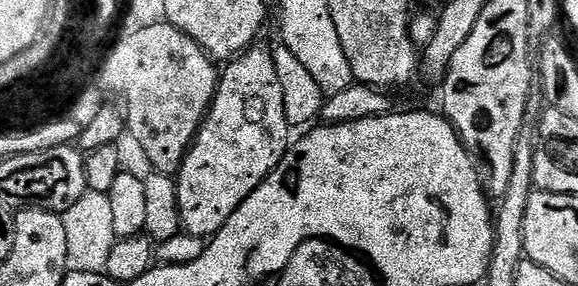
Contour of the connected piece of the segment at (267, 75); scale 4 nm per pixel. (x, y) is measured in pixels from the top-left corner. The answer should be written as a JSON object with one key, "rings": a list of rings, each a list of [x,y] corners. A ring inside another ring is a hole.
{"rings":[[[251,47],[245,53],[233,58],[221,70],[218,79],[218,89],[214,93],[214,101],[210,105],[210,110],[206,112],[206,120],[199,127],[194,141],[190,145],[190,150],[186,152],[186,158],[182,161],[181,167],[176,174],[176,184],[178,186],[178,210],[182,215],[182,228],[187,233],[191,233],[193,237],[203,239],[213,238],[214,234],[219,233],[224,227],[224,223],[228,223],[228,219],[232,219],[232,215],[240,207],[240,203],[244,203],[244,199],[248,199],[248,195],[252,195],[252,191],[256,191],[256,187],[260,187],[260,183],[264,183],[266,176],[286,157],[286,151],[292,144],[292,128],[285,118],[283,88],[280,85],[280,78],[276,73],[276,63],[274,62],[273,52],[268,48],[258,49],[259,47]]]}

